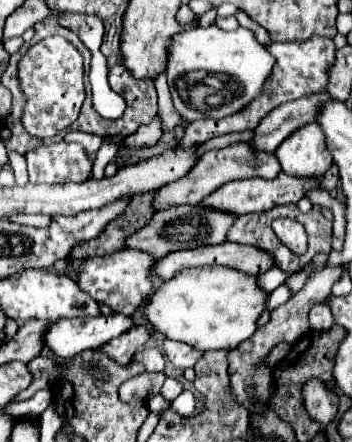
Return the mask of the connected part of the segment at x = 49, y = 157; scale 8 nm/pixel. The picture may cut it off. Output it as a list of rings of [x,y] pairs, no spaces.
[[[53,143],[49,147],[37,147],[25,155],[27,167],[29,167],[29,181],[33,184],[61,184],[67,182],[80,183],[87,180],[91,173],[91,161],[85,153],[85,149],[79,143]]]

